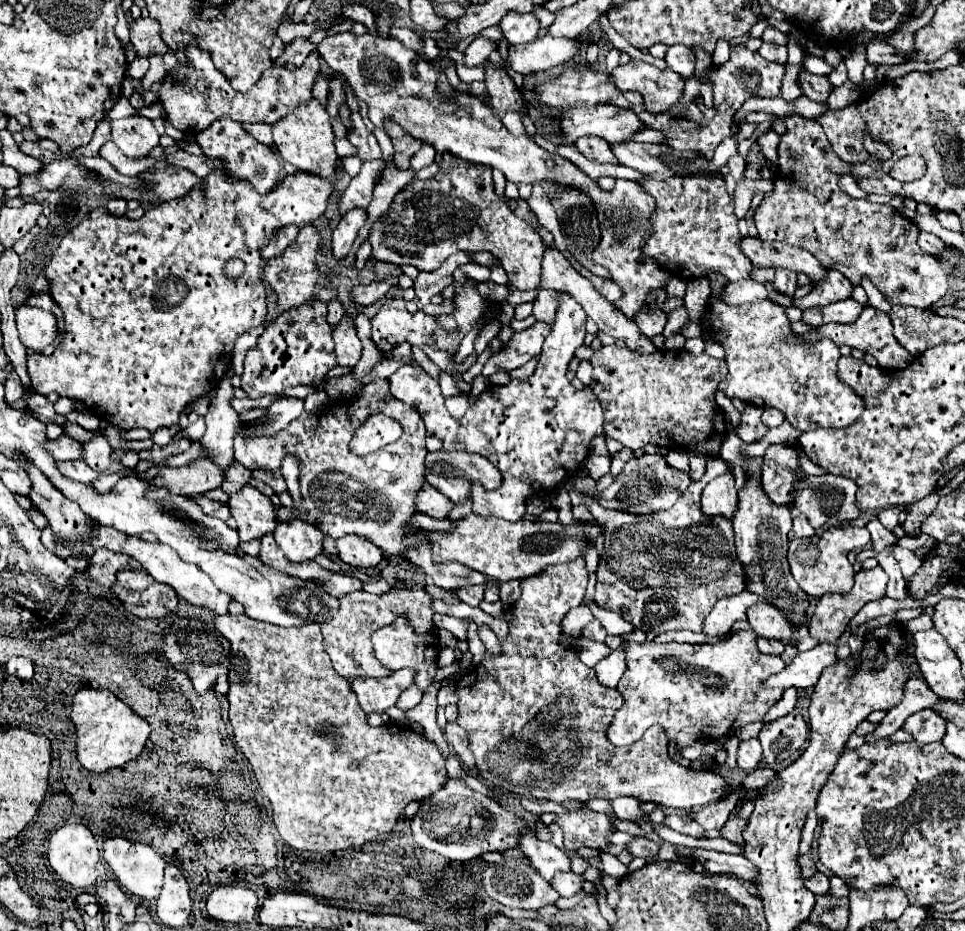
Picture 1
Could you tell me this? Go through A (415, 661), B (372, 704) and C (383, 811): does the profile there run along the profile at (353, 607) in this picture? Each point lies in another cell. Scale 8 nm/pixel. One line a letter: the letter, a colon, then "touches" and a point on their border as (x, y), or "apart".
A: touches (389, 624)
B: touches (372, 677)
C: touches (330, 657)

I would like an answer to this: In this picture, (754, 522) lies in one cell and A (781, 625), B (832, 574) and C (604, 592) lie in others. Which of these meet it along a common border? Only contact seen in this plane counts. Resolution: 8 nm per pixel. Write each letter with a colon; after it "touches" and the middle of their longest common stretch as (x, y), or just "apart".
A: touches (782, 610)
B: touches (791, 572)
C: touches (737, 556)

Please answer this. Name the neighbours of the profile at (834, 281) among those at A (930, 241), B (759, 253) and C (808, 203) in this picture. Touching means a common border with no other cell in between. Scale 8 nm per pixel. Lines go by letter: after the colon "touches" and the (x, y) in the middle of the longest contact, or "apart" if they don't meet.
A: apart
B: touches (822, 279)
C: touches (842, 274)

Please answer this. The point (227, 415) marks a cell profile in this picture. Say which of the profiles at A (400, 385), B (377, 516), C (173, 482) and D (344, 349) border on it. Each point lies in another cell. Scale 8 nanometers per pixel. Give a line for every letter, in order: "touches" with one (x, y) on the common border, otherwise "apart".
A: apart
B: touches (232, 446)
C: touches (215, 463)
D: apart

